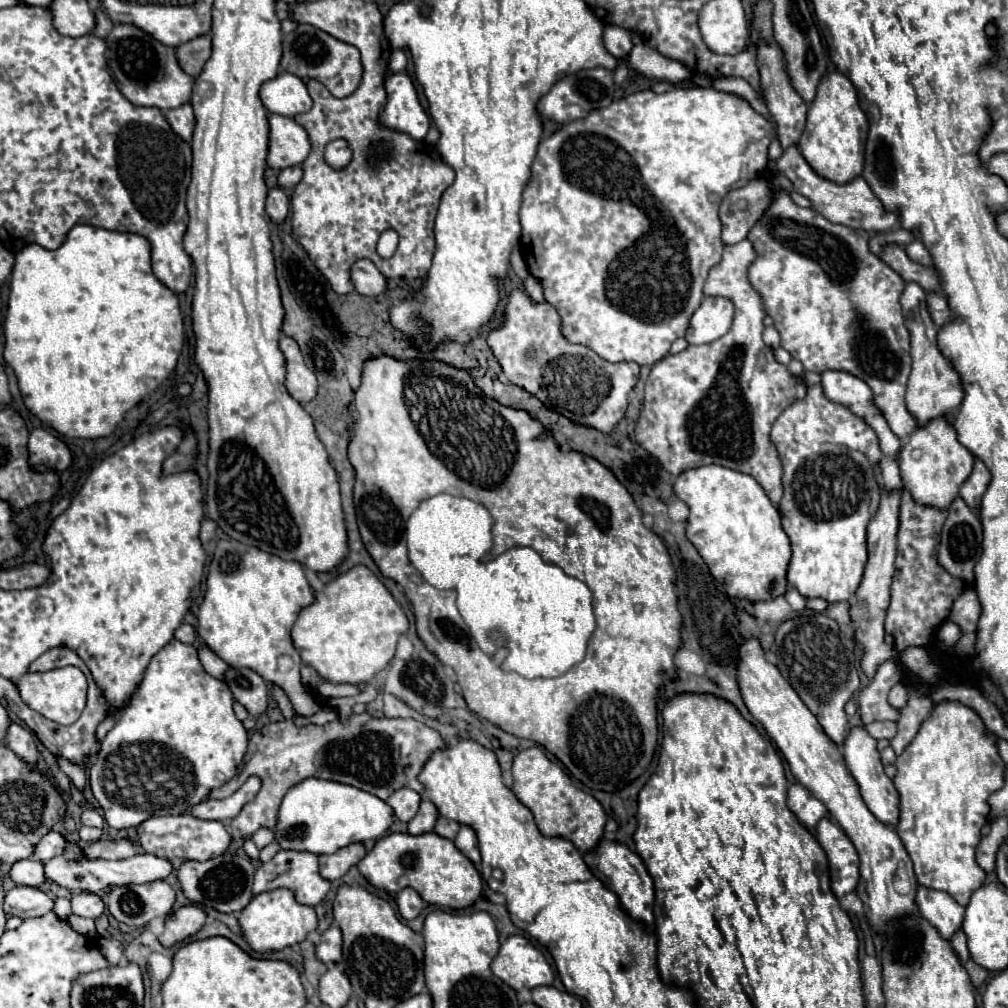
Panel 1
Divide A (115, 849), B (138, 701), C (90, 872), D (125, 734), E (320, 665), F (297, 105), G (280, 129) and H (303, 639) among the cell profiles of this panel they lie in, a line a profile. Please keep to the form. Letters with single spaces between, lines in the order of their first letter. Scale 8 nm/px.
A
B D
C
E H
F
G

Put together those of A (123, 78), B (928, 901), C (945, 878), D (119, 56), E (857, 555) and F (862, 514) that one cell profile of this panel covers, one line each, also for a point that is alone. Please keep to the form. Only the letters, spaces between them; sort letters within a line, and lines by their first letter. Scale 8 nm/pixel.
A D
B
C
E F

